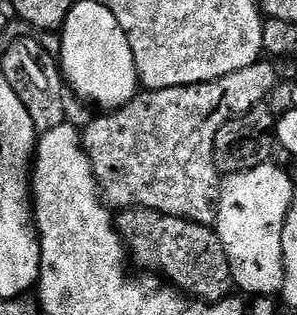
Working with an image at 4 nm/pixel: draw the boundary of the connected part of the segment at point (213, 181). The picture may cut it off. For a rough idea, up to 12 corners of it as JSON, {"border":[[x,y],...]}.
{"border":[[270,60],[143,89],[81,140],[104,202],[214,226],[217,131]]}

